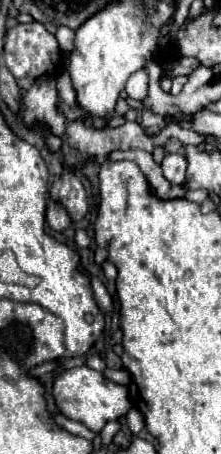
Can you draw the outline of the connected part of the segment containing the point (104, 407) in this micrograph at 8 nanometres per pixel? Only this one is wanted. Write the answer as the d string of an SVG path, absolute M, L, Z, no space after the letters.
M79 366L79 368L71 368L71 370L63 372L53 384L53 394L55 394L55 402L61 410L61 414L85 424L93 432L101 432L101 428L107 422L119 420L121 416L125 416L131 410L131 400L129 400L127 388L107 380L101 372L97 372L89 366Z

